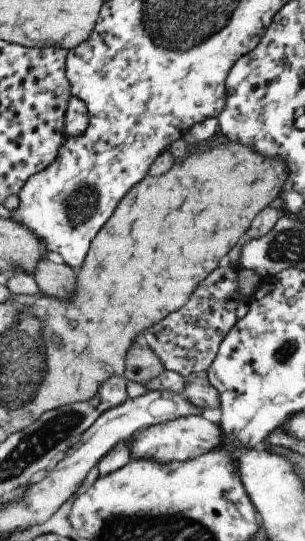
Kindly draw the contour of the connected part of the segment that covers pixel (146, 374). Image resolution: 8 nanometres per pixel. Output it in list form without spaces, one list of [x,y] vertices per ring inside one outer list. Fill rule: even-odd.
[[[141,339],[133,343],[132,350],[126,355],[125,371],[122,377],[138,383],[146,382],[164,371],[158,355]]]

